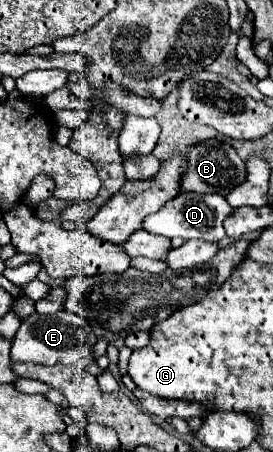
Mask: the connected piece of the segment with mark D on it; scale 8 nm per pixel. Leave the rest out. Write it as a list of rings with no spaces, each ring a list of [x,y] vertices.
[[[181,192],[179,196],[169,200],[159,212],[147,216],[145,222],[143,222],[143,228],[151,234],[161,234],[161,236],[167,236],[167,238],[181,236],[185,240],[199,238],[199,240],[207,240],[207,242],[219,242],[219,240],[225,238],[223,222],[225,222],[227,216],[231,216],[231,212],[233,212],[233,208],[219,194]]]

